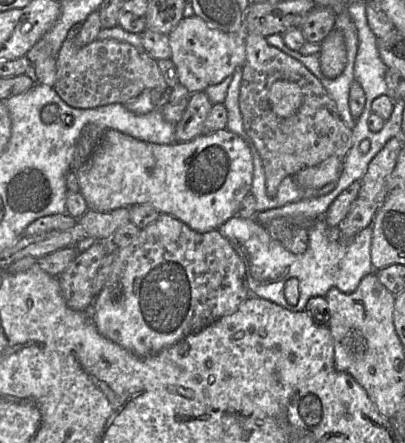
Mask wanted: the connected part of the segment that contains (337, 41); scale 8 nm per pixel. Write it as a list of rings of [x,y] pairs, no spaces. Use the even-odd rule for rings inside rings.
[[[333,28],[320,45],[320,69],[322,74],[334,79],[344,70],[347,51],[342,32]]]

